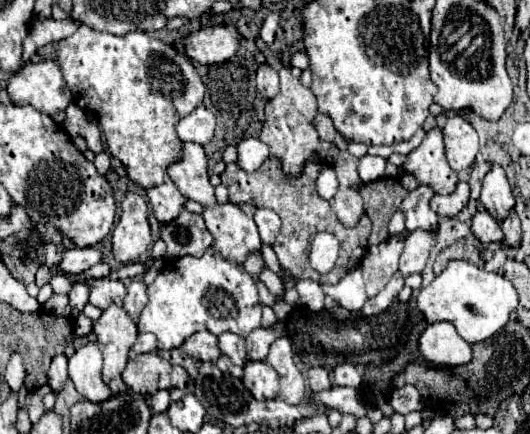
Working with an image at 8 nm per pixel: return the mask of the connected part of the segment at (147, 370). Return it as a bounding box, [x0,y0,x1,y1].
[122,353,189,397]

